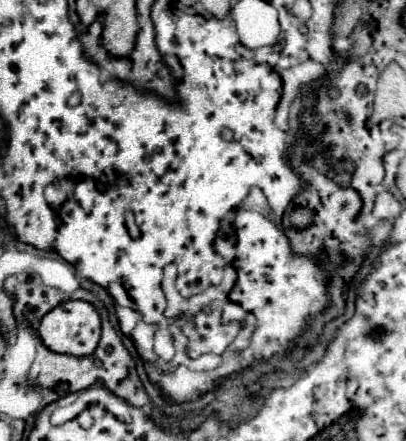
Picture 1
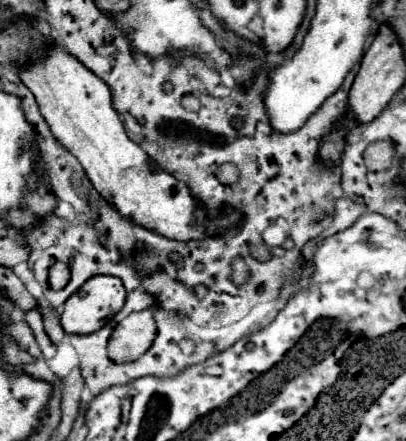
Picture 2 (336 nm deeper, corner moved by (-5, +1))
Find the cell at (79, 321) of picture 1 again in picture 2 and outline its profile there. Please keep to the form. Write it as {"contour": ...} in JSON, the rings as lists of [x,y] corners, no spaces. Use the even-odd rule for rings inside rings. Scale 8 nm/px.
{"contour":[[[93,276],[63,306],[59,322],[67,334],[91,334],[103,328],[125,304],[125,288],[115,276]]]}

